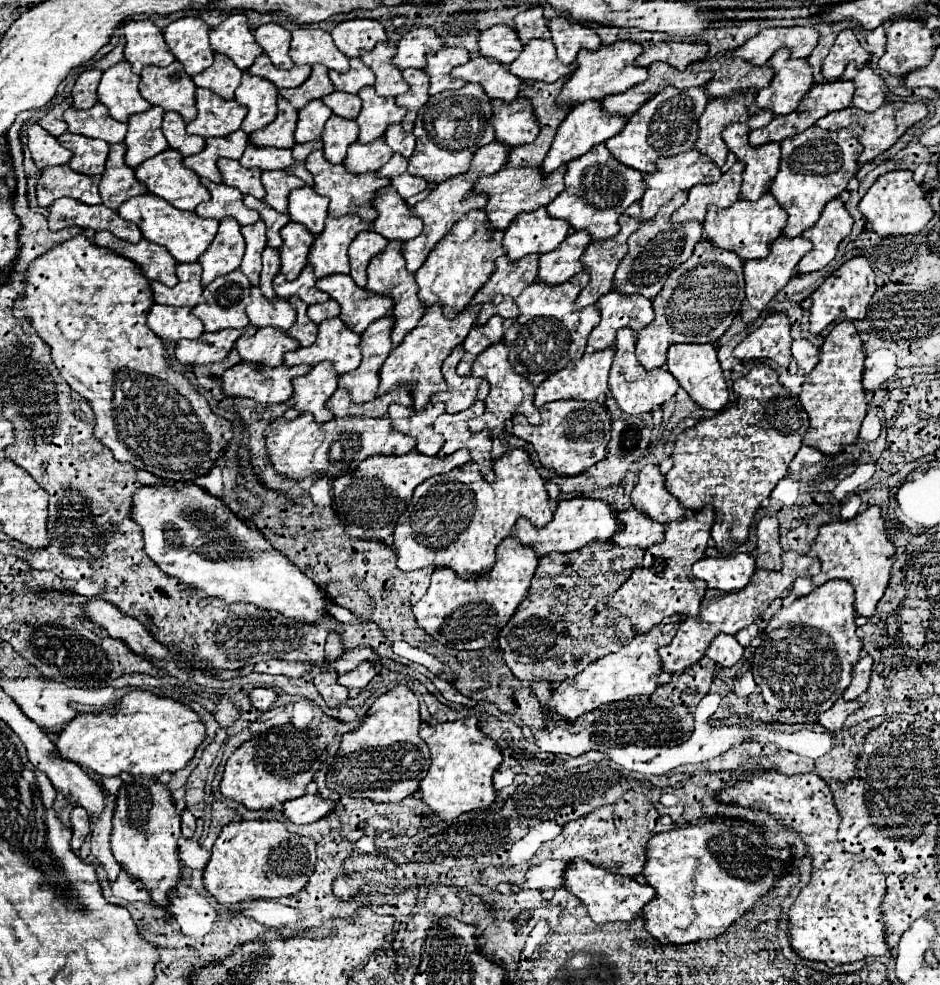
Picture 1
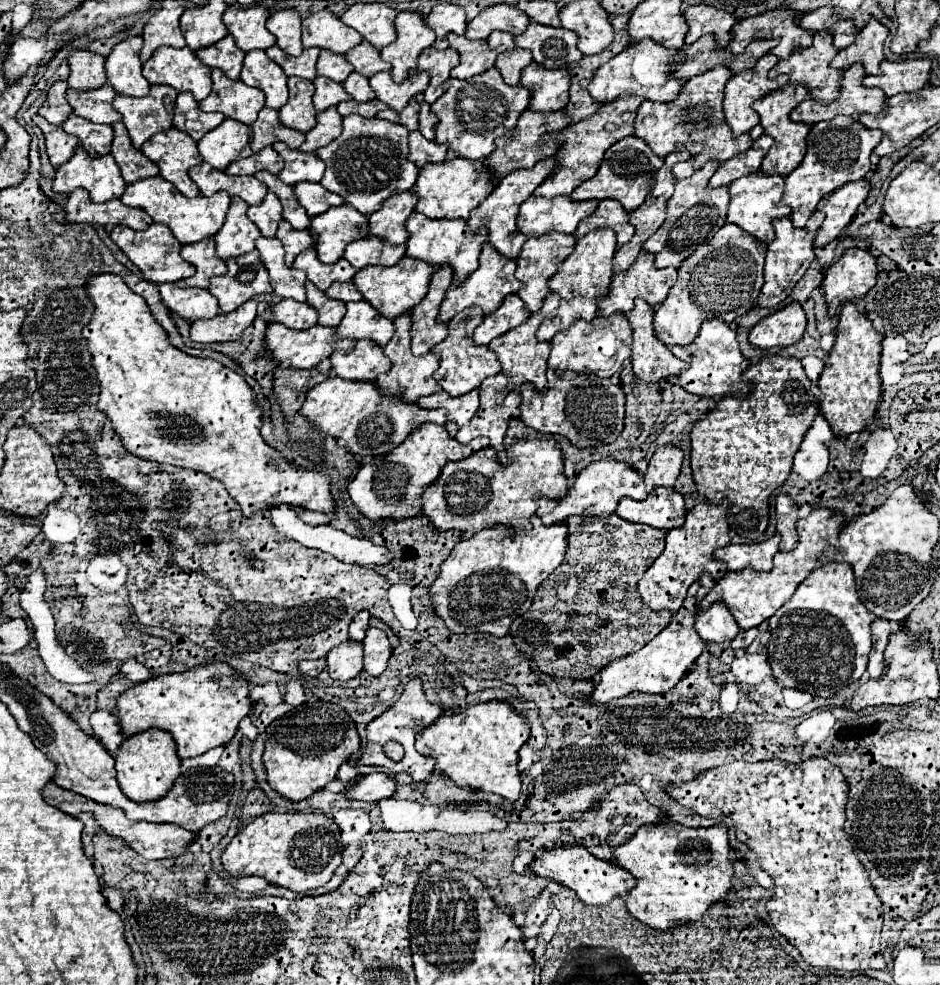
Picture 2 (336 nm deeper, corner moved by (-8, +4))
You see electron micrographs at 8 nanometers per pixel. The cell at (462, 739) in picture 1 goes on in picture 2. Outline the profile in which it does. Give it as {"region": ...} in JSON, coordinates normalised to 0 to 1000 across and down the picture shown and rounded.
{"region":[[[513,713],[504,715],[498,721],[489,725],[470,725],[460,737],[449,741],[443,747],[443,761],[449,763],[451,768],[457,768],[464,772],[464,780],[483,792],[483,796],[491,802],[513,802],[513,804],[523,804],[540,814],[549,814],[553,806],[553,784],[551,784],[551,761],[553,757],[562,751],[564,739],[557,733],[555,727],[547,725],[545,719],[538,713]]]}

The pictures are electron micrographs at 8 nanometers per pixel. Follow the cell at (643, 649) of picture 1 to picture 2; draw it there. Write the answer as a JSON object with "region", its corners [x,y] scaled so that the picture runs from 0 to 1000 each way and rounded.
{"region":[[[736,593],[732,597],[732,605],[726,613],[726,617],[715,625],[713,634],[696,648],[691,650],[685,658],[681,658],[674,664],[662,666],[660,670],[653,670],[645,678],[636,682],[636,692],[632,692],[632,703],[628,709],[632,713],[647,713],[651,709],[666,707],[670,703],[687,703],[687,705],[706,705],[715,701],[723,688],[732,682],[734,674],[747,664],[749,652],[745,650],[743,642],[738,640],[738,629],[740,629],[740,599],[743,593]]]}

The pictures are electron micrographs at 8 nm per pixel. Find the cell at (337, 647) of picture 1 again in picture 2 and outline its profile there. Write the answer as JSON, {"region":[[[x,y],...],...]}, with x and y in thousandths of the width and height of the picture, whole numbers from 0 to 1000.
{"region":[[[385,619],[377,625],[374,634],[372,634],[372,650],[377,652],[385,652],[387,650],[387,644],[389,644],[389,638],[391,638],[391,629],[394,629],[394,623],[391,619]]]}

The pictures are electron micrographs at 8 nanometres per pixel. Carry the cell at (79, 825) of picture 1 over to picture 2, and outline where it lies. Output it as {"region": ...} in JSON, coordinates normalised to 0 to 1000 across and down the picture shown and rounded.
{"region":[[[91,824],[91,826],[85,826],[83,830],[89,835],[89,842],[87,846],[88,857],[97,857],[98,849],[100,849],[100,847],[102,847],[102,843],[104,843],[104,837],[102,837],[102,832],[100,832],[100,828],[98,828],[96,824]]]}

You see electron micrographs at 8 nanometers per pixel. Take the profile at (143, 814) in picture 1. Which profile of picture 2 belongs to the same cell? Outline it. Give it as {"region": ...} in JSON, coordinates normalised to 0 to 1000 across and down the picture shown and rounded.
{"region":[[[155,741],[130,753],[123,765],[123,784],[128,802],[147,816],[157,816],[177,808],[191,788],[191,770],[187,765],[187,755],[183,747],[174,741]]]}

